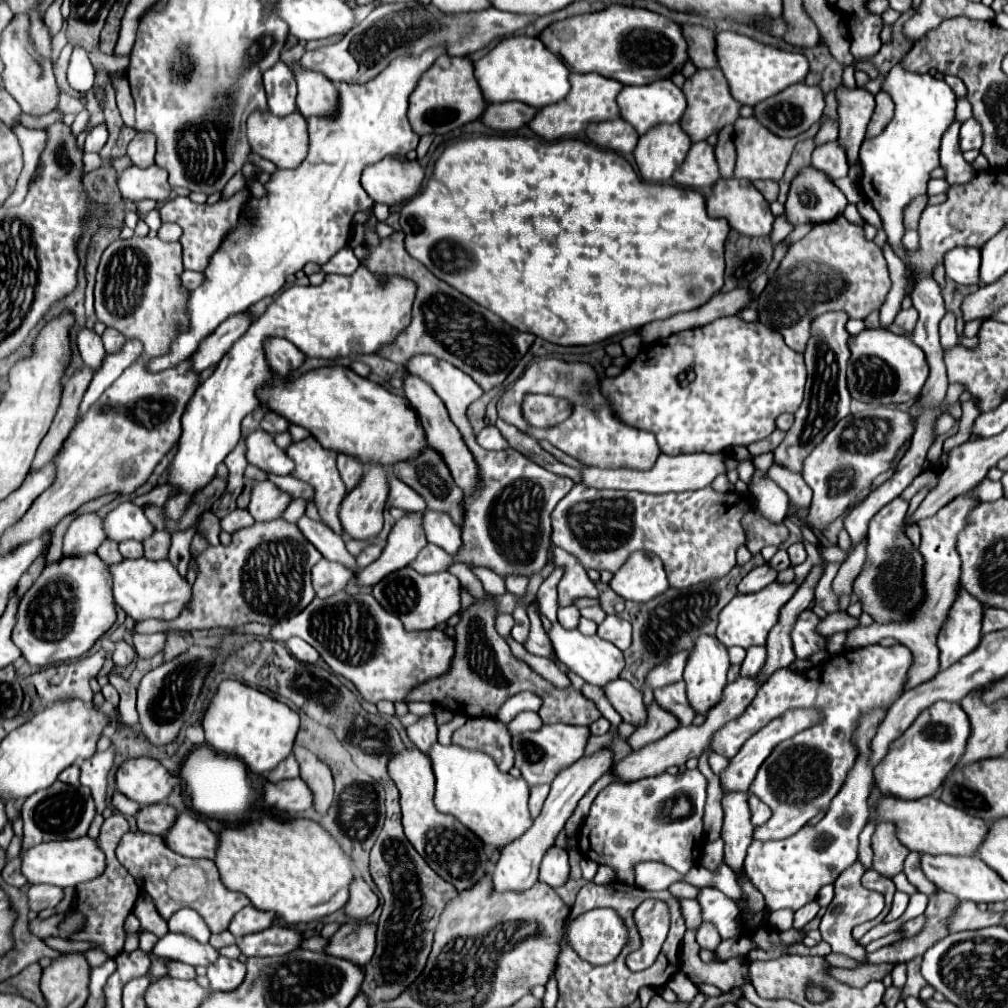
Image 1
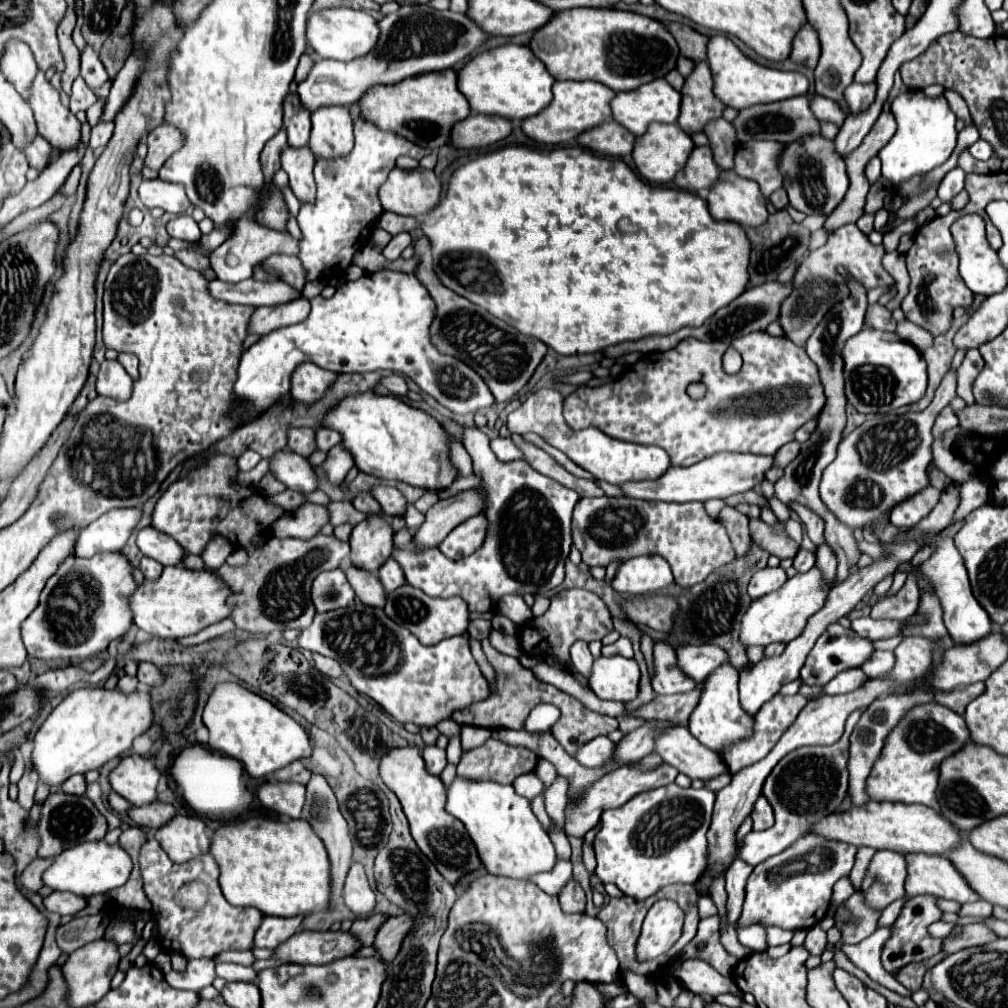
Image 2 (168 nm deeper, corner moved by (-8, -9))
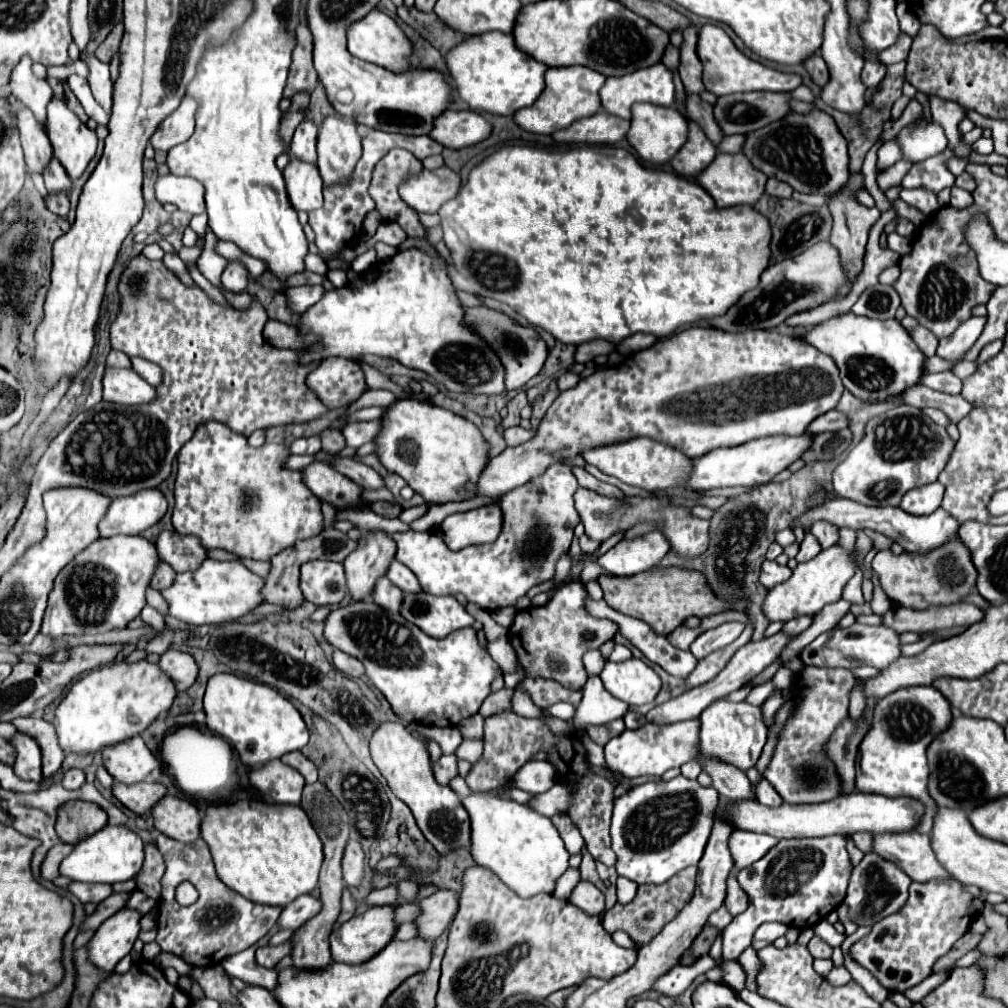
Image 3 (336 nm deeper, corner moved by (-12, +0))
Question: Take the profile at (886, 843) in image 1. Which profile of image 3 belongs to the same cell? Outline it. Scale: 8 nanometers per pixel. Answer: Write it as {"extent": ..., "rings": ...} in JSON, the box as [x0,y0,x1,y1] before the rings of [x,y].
{"extent":[843,853,911,927],"rings":[[[865,853],[861,863],[851,873],[847,895],[843,899],[843,903],[849,907],[849,919],[855,925],[863,927],[863,925],[875,925],[881,919],[897,913],[909,897],[907,893],[909,885],[911,885],[911,879],[901,869],[897,869],[891,861],[885,861],[875,853]]]}

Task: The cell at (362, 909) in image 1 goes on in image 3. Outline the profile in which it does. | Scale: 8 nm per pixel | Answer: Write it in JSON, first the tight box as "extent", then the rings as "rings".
{"extent":[341,839,365,887],"rings":[[[355,839],[347,841],[341,865],[343,865],[343,881],[349,887],[359,885],[363,879],[363,871],[365,871],[365,853],[363,853],[359,841],[355,841]]]}

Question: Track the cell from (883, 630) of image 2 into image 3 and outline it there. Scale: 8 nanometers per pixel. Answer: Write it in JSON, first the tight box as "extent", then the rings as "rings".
{"extent":[883,603,985,633],"rings":[[[971,603],[929,607],[925,611],[893,607],[883,615],[883,625],[895,629],[897,633],[905,633],[905,631],[927,633],[927,631],[941,631],[953,627],[971,627],[973,623],[979,623],[983,617],[985,613]]]}

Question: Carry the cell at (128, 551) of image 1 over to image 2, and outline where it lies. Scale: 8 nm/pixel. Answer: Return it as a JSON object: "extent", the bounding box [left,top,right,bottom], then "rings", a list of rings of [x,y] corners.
{"extent":[139,556,163,578],"rings":[[[143,556],[143,558],[141,558],[141,564],[139,564],[139,570],[143,572],[145,578],[159,578],[163,566],[161,566],[157,560]]]}

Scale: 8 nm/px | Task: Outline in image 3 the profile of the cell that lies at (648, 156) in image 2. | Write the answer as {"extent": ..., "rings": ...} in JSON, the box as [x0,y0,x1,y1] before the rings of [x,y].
{"extent":[627,103,689,165],"rings":[[[637,103],[633,105],[633,117],[631,117],[631,127],[627,131],[627,141],[643,161],[649,161],[653,165],[663,165],[687,141],[687,127],[689,127],[687,119],[675,107]]]}

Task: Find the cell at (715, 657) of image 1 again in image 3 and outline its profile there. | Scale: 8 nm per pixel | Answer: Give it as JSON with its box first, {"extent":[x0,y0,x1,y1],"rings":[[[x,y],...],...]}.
{"extent":[701,701,767,771],"rings":[[[715,701],[701,713],[701,759],[713,759],[721,763],[735,765],[741,771],[755,767],[761,749],[767,741],[767,727],[761,719],[761,707],[753,707],[747,703],[729,703]]]}

